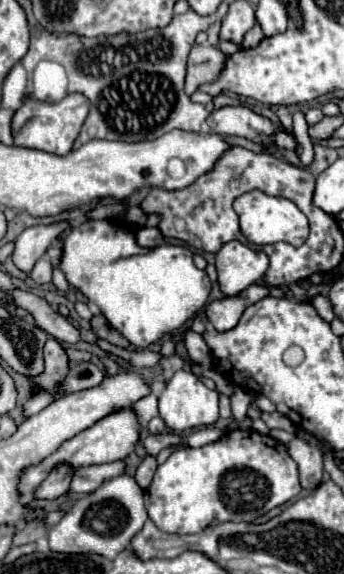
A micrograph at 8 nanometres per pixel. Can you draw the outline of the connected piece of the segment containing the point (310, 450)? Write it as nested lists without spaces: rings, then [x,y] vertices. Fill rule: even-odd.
[[[294,437],[288,443],[288,453],[294,459],[294,463],[298,465],[300,471],[300,485],[308,491],[314,491],[320,481],[322,481],[322,453],[318,447]]]

